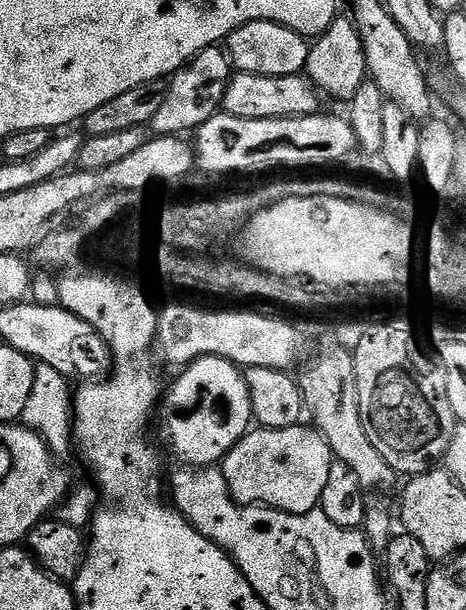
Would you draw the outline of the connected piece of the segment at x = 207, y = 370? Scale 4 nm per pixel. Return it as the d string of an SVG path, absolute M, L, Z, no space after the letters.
M207 355L205 358L197 358L189 365L185 366L180 371L181 374L173 382L173 387L168 387L167 393L163 398L163 405L159 410L159 418L161 414L161 426L165 429L165 434L169 437L169 442L173 445L173 450L182 458L182 463L188 464L193 468L204 468L217 463L220 463L229 453L231 448L235 448L235 444L243 437L244 434L249 433L251 427L254 425L253 421L253 405L251 404L251 392L249 391L249 381L245 379L242 367L237 366L233 362L229 362L223 358L216 358L215 355Z

